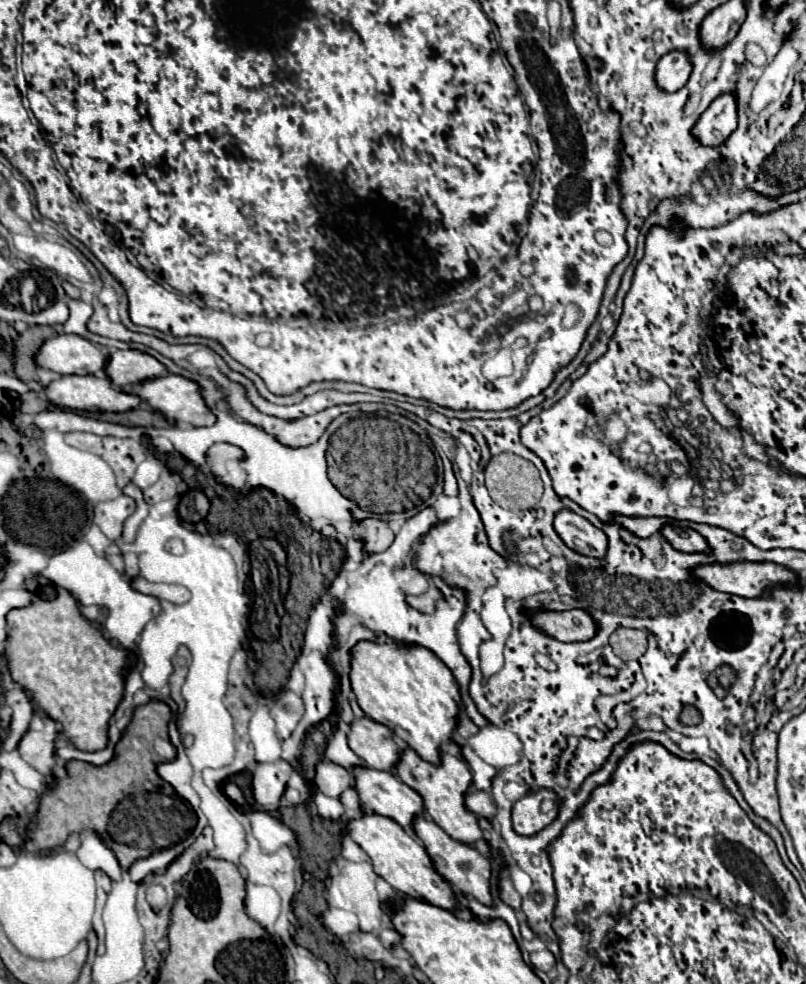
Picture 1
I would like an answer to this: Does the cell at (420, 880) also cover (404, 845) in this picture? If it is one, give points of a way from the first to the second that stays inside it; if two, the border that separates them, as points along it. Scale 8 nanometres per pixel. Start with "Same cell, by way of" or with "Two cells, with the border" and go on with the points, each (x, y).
Same cell, by way of (415, 863)

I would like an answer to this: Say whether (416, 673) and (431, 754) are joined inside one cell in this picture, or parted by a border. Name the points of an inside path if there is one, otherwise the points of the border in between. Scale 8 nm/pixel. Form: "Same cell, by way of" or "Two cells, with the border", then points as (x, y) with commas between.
Same cell, by way of (427, 688), (411, 700), (421, 729)

